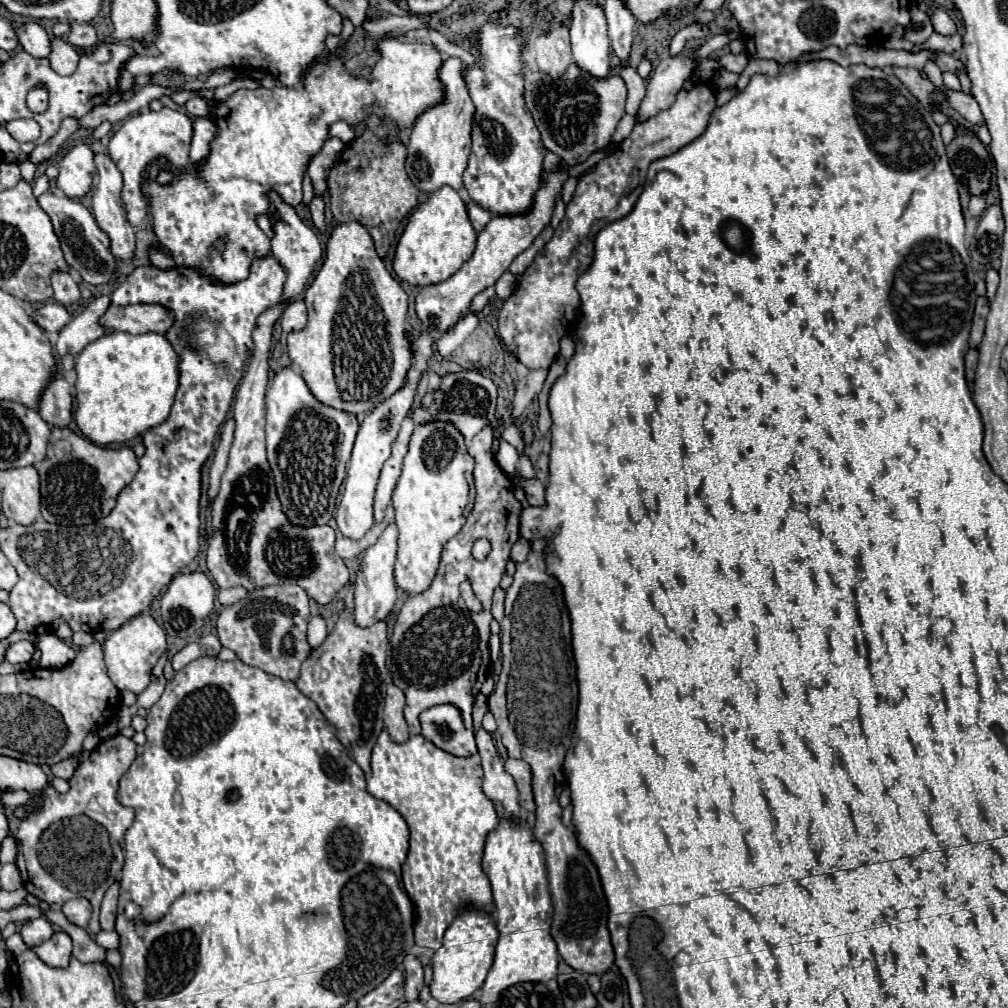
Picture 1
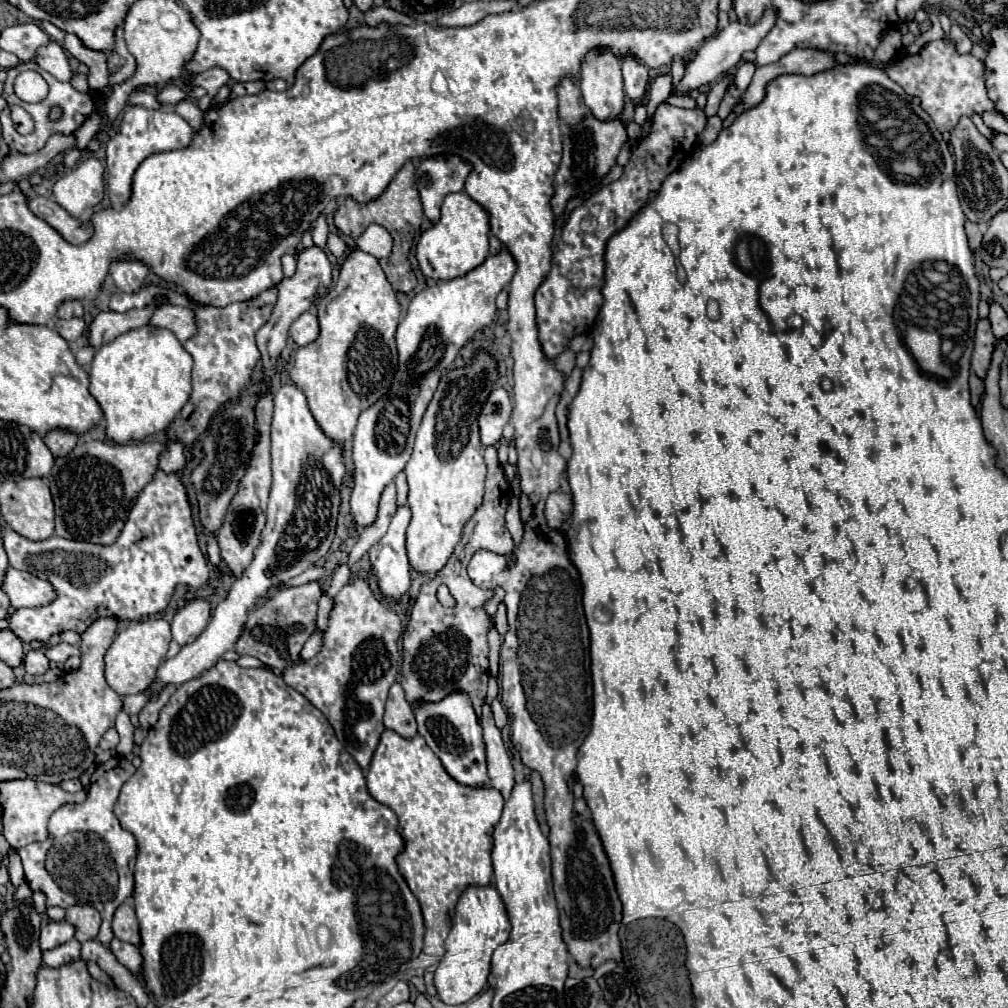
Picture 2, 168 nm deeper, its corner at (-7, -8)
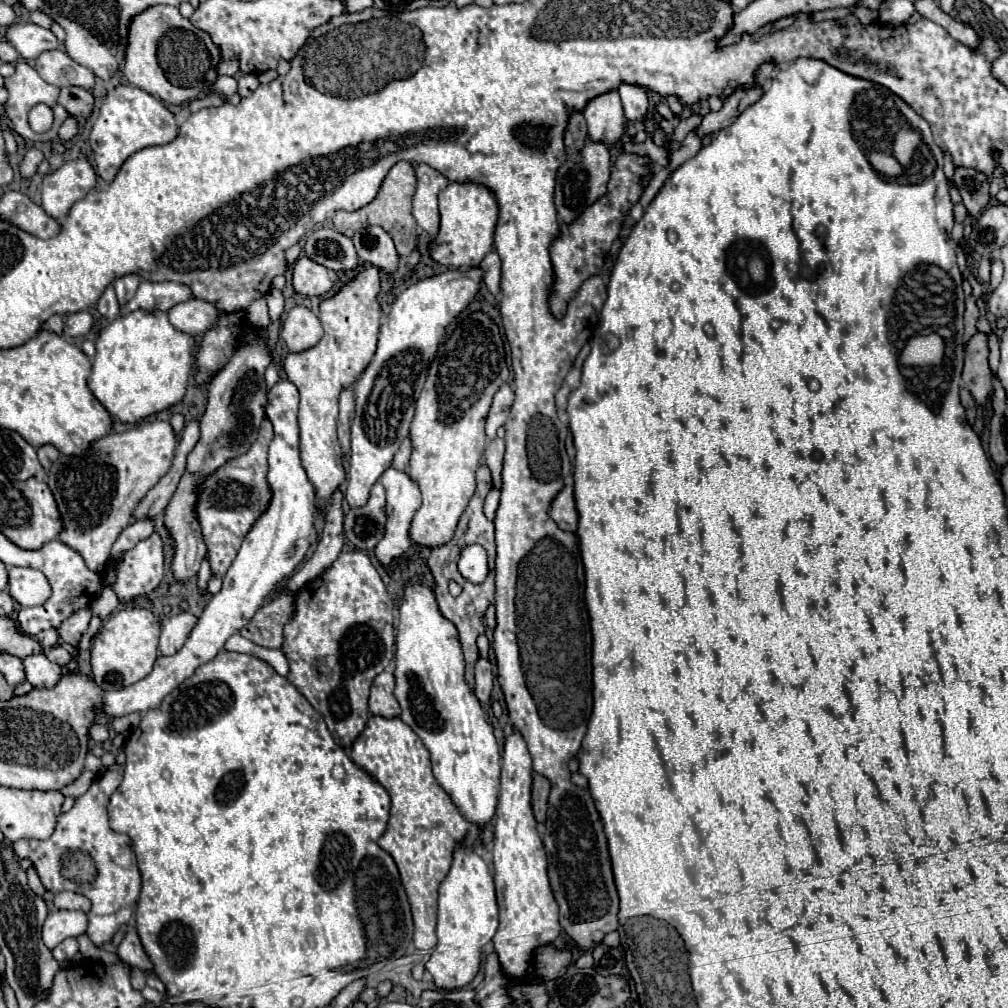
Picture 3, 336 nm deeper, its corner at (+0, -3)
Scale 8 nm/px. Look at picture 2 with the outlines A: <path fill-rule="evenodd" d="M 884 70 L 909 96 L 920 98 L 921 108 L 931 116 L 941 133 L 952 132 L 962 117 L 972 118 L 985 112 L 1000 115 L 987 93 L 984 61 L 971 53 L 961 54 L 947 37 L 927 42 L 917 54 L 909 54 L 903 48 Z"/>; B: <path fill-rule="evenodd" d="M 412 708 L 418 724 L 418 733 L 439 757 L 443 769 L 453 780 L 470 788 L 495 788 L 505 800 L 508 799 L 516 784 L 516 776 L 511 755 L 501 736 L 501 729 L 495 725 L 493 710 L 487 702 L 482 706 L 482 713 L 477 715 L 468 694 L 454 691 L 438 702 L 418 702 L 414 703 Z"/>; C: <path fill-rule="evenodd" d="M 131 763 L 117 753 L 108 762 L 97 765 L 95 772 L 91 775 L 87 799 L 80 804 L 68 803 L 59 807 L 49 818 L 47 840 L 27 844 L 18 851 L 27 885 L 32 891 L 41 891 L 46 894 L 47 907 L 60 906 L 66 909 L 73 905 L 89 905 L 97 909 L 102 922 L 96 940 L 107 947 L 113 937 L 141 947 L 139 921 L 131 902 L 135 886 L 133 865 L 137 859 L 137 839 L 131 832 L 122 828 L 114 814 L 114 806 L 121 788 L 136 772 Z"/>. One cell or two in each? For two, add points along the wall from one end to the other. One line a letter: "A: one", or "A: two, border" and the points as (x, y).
A: one
B: two, border (480, 715), (479, 721), (485, 747), (485, 761), (490, 786)
C: two, border (130, 901), (125, 900), (114, 912), (111, 921), (114, 936)

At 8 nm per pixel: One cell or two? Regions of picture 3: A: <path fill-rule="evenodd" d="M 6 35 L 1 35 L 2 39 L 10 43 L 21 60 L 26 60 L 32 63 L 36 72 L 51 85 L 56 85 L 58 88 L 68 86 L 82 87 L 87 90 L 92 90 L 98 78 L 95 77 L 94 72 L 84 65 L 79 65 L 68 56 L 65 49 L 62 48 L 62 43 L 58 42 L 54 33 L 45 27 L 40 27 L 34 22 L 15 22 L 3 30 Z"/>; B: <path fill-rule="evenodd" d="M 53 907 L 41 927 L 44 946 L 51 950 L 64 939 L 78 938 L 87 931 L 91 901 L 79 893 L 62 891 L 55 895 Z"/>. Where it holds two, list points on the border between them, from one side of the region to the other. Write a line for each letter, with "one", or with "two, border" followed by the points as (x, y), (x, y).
A: two, border (61, 47), (43, 50), (31, 62)
B: two, border (53, 908), (76, 909), (86, 914)

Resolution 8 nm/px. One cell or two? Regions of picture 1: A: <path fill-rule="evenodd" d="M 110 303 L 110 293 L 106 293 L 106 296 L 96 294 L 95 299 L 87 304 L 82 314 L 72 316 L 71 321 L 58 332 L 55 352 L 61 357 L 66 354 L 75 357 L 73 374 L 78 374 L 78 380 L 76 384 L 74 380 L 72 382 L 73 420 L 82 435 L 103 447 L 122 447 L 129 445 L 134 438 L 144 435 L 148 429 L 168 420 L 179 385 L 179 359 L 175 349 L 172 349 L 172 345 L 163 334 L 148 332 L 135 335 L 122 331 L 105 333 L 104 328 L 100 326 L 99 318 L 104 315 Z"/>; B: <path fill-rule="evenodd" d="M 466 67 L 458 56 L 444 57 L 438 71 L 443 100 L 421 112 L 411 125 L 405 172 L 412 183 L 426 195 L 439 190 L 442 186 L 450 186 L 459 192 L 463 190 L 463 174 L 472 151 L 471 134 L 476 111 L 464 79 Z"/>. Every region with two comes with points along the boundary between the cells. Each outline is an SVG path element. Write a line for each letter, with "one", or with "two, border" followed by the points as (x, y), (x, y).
A: two, border (105, 333), (88, 343), (75, 357)
B: one

